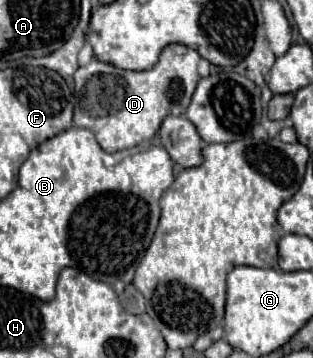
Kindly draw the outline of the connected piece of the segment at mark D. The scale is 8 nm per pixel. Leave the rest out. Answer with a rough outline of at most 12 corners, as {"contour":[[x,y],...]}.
{"contour":[[198,51],[74,73],[76,125],[108,153],[152,139],[200,81]]}

